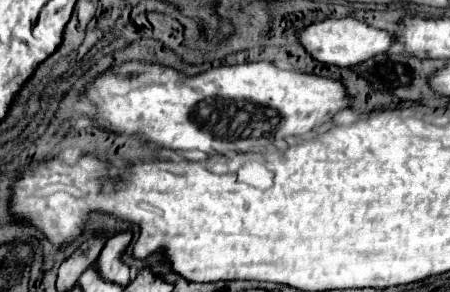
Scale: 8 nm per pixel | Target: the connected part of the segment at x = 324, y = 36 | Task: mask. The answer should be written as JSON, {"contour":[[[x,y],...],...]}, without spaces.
{"contour":[[[355,17],[323,19],[317,23],[311,23],[299,31],[297,39],[313,59],[327,63],[327,65],[337,65],[337,67],[349,67],[349,65],[363,63],[379,53],[387,53],[389,47],[395,43],[395,37],[389,31],[373,29],[367,23],[357,21]]]}

